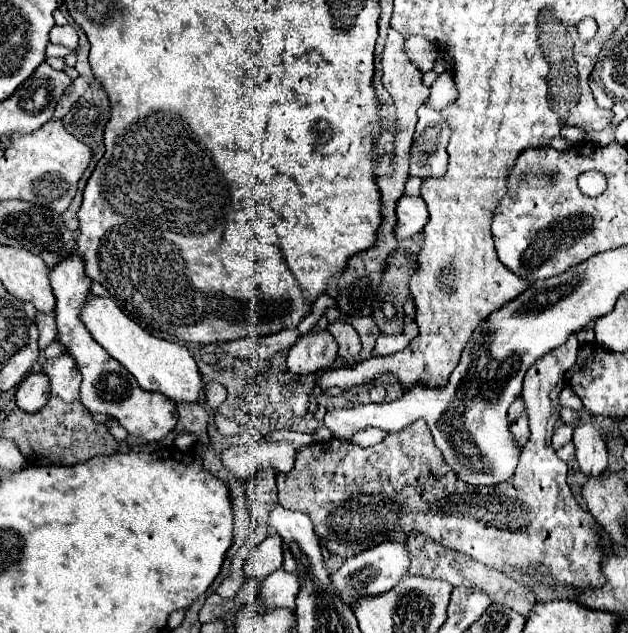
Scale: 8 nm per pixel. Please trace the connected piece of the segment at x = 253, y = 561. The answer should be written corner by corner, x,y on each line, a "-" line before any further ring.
269,533
265,541
255,545
247,557
245,563
245,573
247,577
257,577
265,579
273,571
277,571
283,565
283,549
281,549
281,539
275,533

